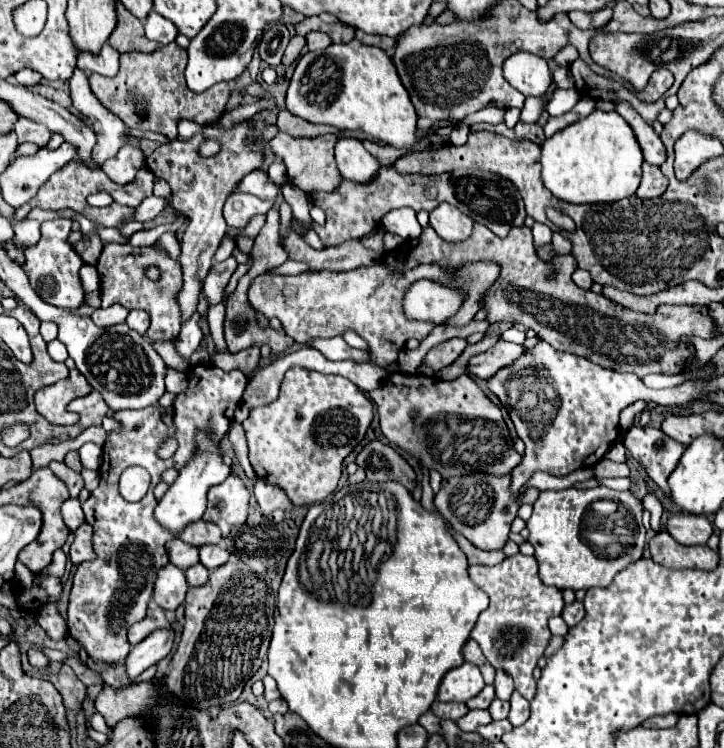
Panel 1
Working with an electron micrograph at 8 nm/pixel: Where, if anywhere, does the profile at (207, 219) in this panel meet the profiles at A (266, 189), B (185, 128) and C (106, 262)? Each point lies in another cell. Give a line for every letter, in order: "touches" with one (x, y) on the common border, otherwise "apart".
A: touches (244, 176)
B: touches (191, 137)
C: touches (180, 290)

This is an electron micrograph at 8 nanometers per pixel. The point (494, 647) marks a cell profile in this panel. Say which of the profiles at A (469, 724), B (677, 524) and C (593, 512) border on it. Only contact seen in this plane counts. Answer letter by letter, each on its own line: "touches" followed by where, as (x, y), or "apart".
A: apart
B: apart
C: touches (541, 579)

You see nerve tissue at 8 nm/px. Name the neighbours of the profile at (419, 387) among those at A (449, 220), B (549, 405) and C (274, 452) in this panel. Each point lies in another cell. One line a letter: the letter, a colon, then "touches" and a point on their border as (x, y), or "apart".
A: apart
B: touches (517, 465)
C: touches (372, 403)

